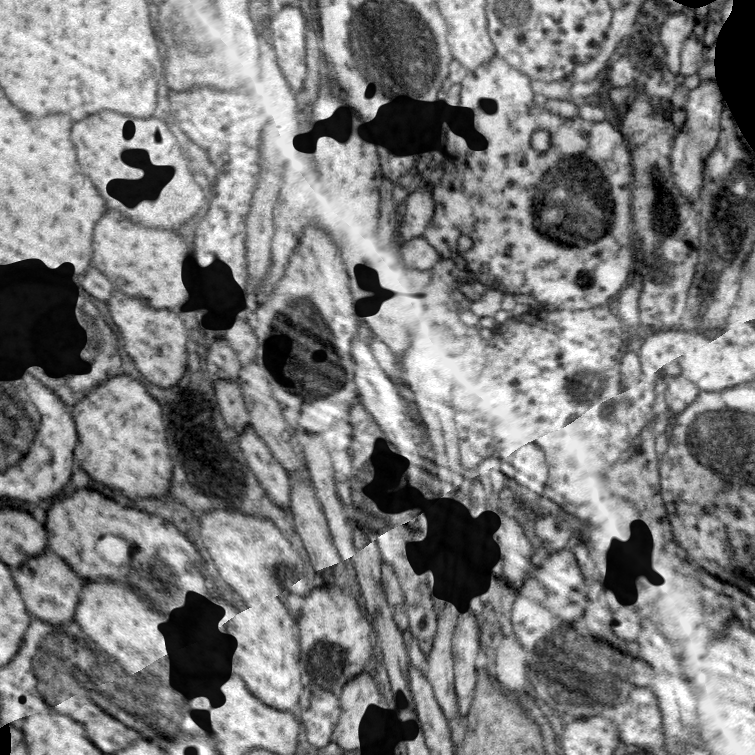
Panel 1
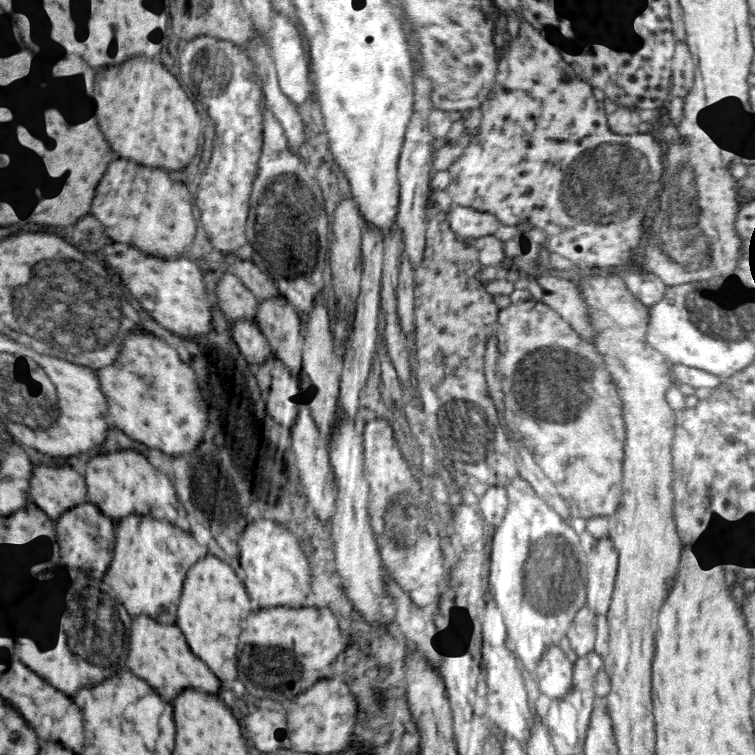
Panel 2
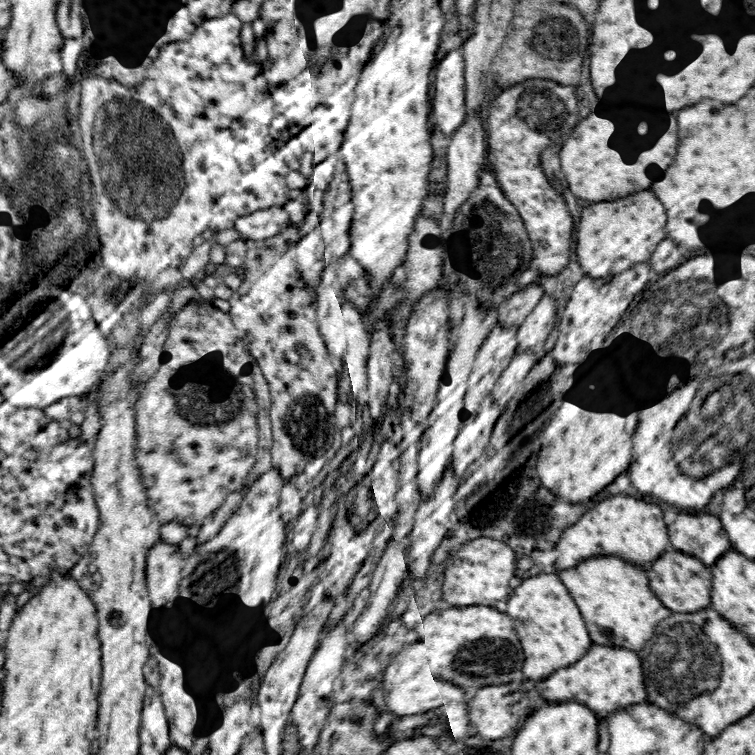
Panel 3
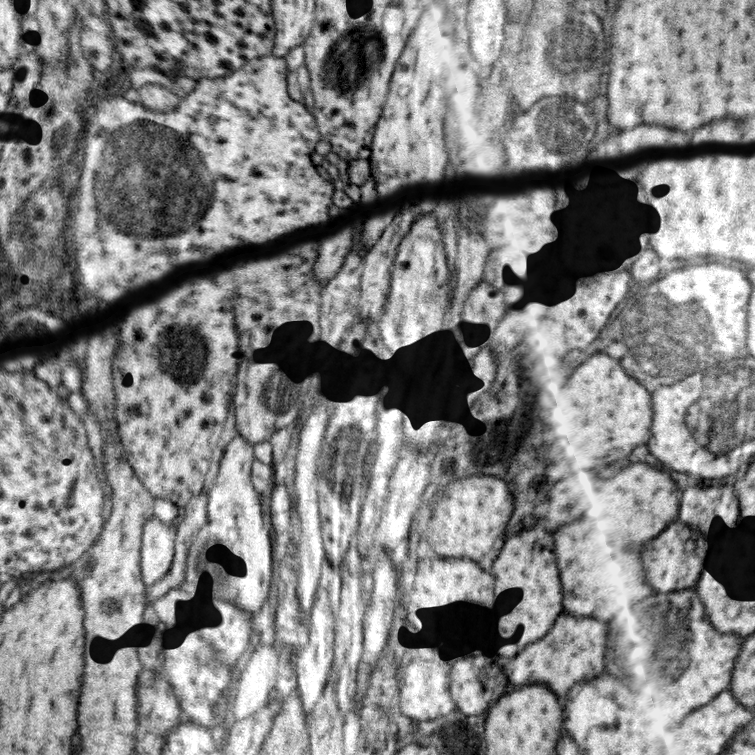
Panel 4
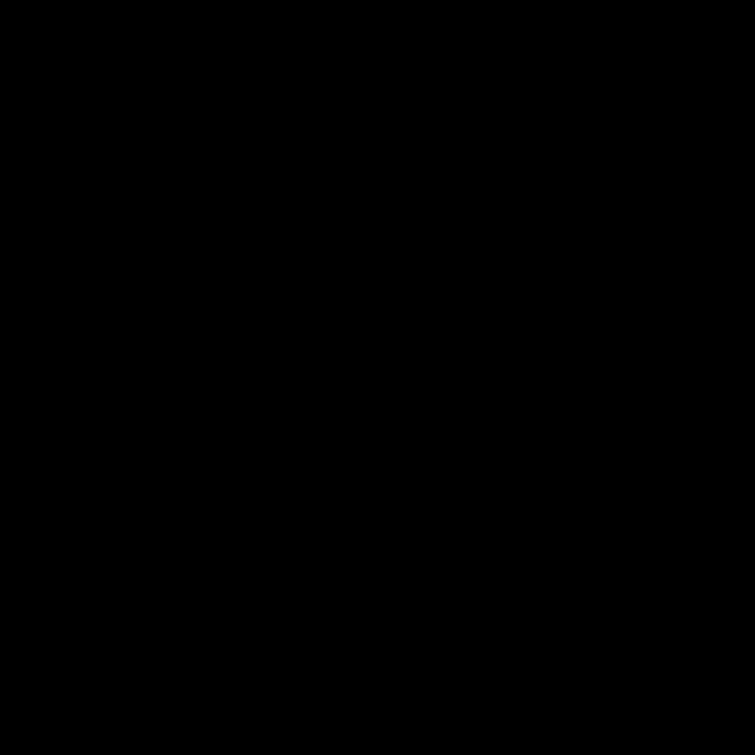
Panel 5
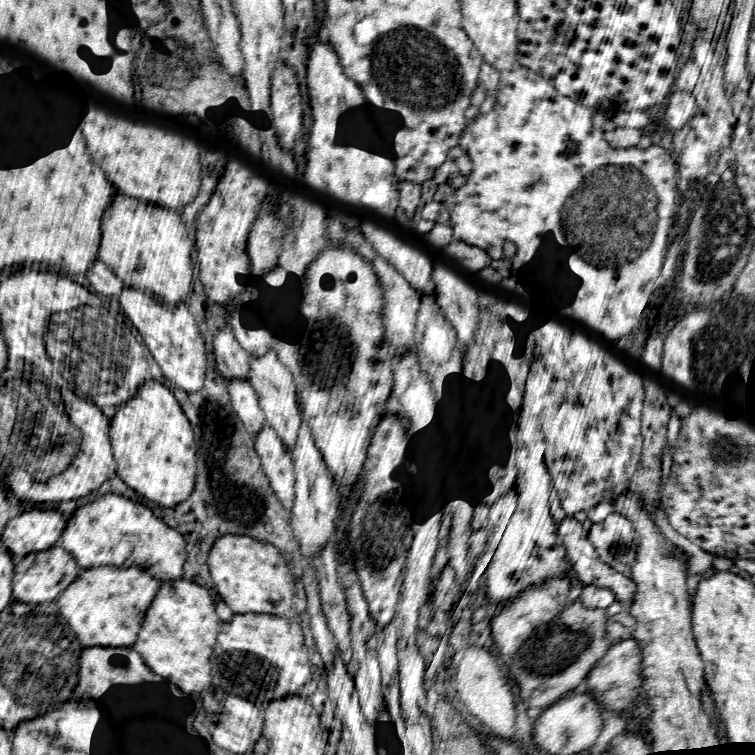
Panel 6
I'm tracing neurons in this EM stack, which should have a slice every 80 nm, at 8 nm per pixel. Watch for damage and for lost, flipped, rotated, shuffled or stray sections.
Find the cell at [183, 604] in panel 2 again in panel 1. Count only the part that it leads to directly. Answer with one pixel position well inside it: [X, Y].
[268, 657]

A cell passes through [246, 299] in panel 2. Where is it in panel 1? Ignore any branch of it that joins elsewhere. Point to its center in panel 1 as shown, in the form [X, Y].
[223, 364]

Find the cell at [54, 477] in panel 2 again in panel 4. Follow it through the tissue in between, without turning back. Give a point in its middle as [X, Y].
[713, 509]

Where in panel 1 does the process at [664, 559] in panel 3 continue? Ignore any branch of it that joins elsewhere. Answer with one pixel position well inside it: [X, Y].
[48, 589]

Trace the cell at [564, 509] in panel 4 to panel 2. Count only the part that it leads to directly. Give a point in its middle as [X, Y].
[122, 483]

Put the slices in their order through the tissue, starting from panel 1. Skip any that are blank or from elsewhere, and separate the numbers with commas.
1, 6, 4, 3, 2

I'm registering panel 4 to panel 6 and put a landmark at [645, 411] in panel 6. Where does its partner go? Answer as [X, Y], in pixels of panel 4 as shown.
[110, 396]

